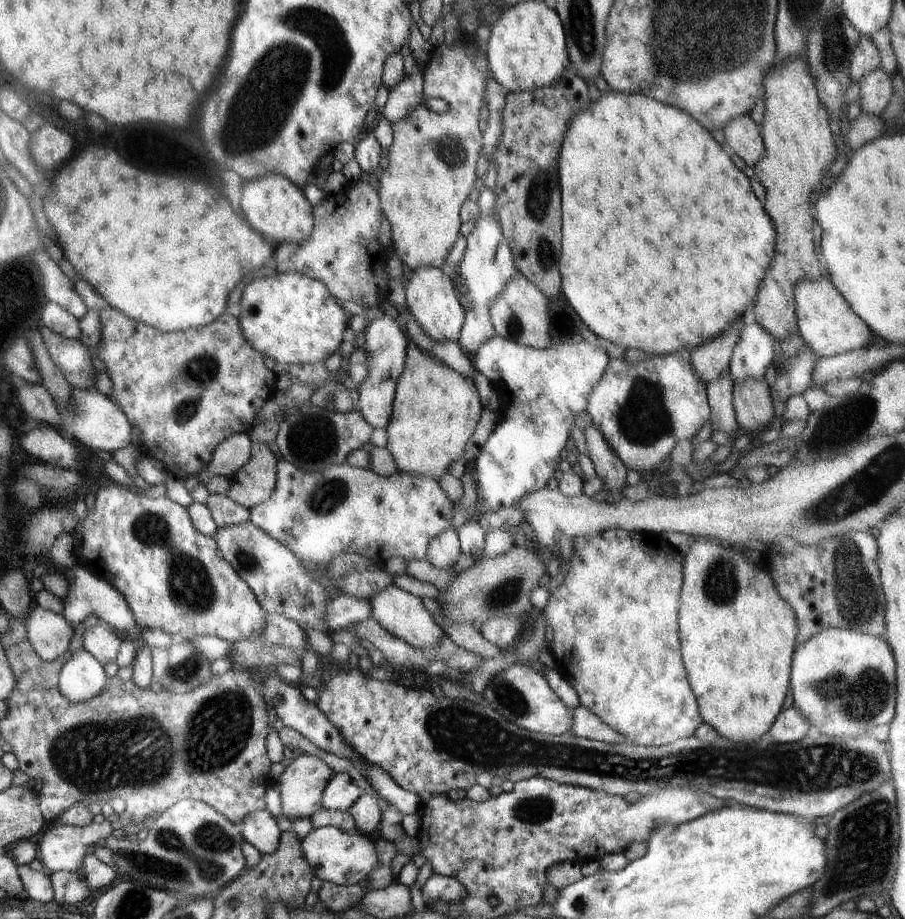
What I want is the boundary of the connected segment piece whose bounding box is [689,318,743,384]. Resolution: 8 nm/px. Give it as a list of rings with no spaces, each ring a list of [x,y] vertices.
[[[740,318],[721,335],[690,350],[691,367],[703,383],[708,384],[711,380],[729,372],[729,362],[739,339],[742,324]]]

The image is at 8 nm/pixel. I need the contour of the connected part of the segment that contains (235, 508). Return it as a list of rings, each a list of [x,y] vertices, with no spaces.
[[[210,494],[205,505],[211,510],[210,514],[212,515],[217,528],[241,525],[250,520],[249,510],[228,496]]]

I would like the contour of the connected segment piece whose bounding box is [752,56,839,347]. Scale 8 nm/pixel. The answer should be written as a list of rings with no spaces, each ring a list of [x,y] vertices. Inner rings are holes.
[[[806,56],[782,61],[778,66],[778,73],[774,74],[771,68],[763,83],[765,84],[765,114],[760,129],[765,155],[756,165],[756,176],[766,191],[764,210],[774,223],[776,242],[773,264],[770,265],[769,272],[762,279],[761,288],[752,310],[756,316],[756,322],[776,341],[777,347],[779,347],[779,342],[788,338],[788,335],[799,333],[795,315],[795,286],[799,282],[814,282],[821,277],[818,259],[816,259],[814,251],[814,239],[812,239],[812,224],[815,219],[812,201],[820,192],[818,186],[820,186],[822,178],[827,176],[826,168],[837,159],[839,150],[834,144],[829,118],[819,101],[814,79],[810,76]]]

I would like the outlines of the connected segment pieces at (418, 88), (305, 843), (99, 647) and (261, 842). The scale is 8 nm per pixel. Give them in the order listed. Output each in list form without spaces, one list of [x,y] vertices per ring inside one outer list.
[[[417,65],[412,67],[410,76],[405,76],[396,88],[389,92],[389,99],[380,117],[385,117],[391,125],[404,120],[416,108],[424,103],[423,71]]]
[[[322,827],[313,828],[301,840],[301,845],[309,867],[314,871],[316,877],[337,885],[352,886],[365,880],[374,870],[378,862],[375,840],[376,837],[365,835],[362,832],[351,835],[336,827]]]
[[[99,622],[83,632],[83,648],[86,649],[102,665],[116,661],[118,649],[122,644],[122,636],[111,626]]]
[[[268,811],[247,814],[240,825],[243,840],[254,846],[258,856],[276,852],[281,831],[278,829],[276,818]]]

